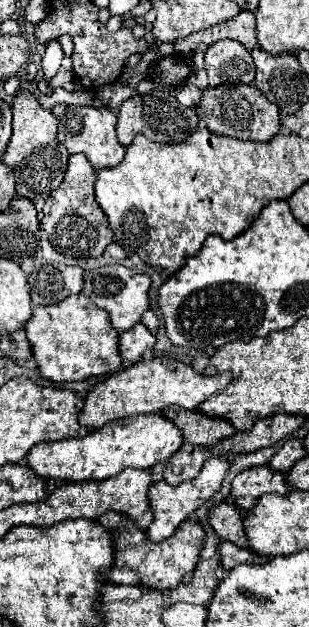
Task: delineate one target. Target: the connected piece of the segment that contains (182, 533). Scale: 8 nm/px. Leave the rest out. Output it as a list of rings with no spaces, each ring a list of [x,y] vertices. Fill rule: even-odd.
[[[106,512],[96,518],[98,524],[112,530],[114,538],[114,566],[110,572],[112,584],[140,584],[154,590],[172,590],[180,582],[184,582],[192,572],[194,564],[198,564],[198,550],[202,548],[202,538],[206,538],[206,530],[198,520],[186,520],[178,528],[178,532],[162,542],[152,542],[144,530],[118,512]]]

